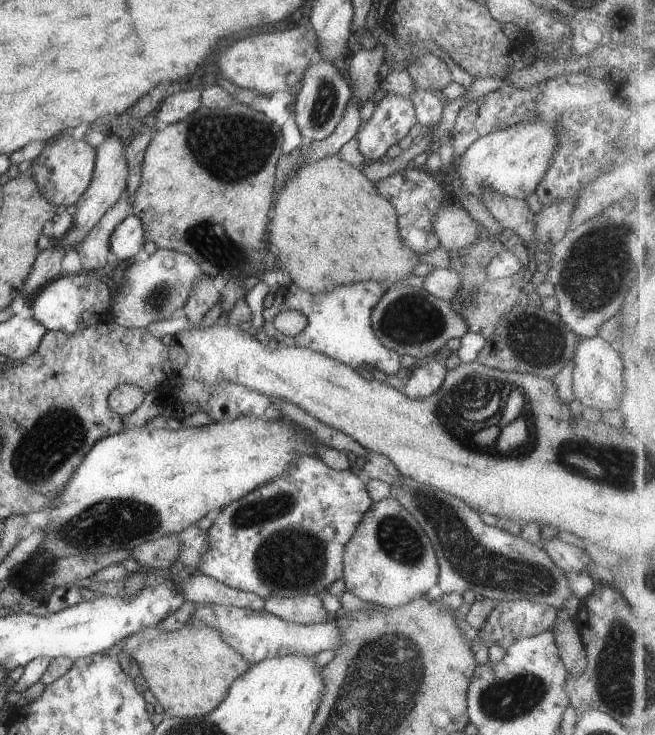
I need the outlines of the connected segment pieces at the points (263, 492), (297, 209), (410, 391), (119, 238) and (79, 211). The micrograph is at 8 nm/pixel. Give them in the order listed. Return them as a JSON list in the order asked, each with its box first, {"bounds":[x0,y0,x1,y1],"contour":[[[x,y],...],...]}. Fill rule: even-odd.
[{"bounds":[198,456,372,599],"contour":[[[296,456],[282,476],[222,509],[207,531],[210,548],[198,570],[262,599],[289,593],[318,596],[343,578],[346,544],[372,504],[362,476],[332,470],[320,457]]]},{"bounds":[267,153,420,294],"contour":[[[337,153],[318,162],[304,164],[284,182],[273,201],[267,238],[279,267],[286,268],[294,284],[298,284],[302,290],[310,290],[312,294],[324,292],[330,285],[364,280],[397,287],[404,278],[413,276],[414,268],[420,263],[420,255],[403,244],[397,216],[391,202],[376,190],[376,183],[364,176],[361,167],[341,160]]]},{"bounds":[402,360,447,400],"contour":[[[430,360],[424,366],[414,366],[402,392],[412,400],[428,398],[442,386],[447,373],[446,366],[436,360]]]},{"bounds":[109,214,145,263],"contour":[[[130,214],[112,232],[109,240],[109,250],[118,260],[127,263],[131,262],[133,256],[140,252],[145,242],[145,233],[141,220],[134,214]]]},{"bounds":[54,132,129,250],"contour":[[[107,132],[104,142],[96,148],[95,168],[91,184],[86,192],[80,196],[80,200],[76,202],[76,213],[72,223],[75,229],[65,234],[64,238],[54,238],[54,245],[64,246],[68,250],[77,250],[84,238],[90,233],[90,230],[100,222],[104,214],[114,204],[118,203],[118,198],[121,198],[126,191],[129,176],[124,148],[125,146],[118,136]]]}]

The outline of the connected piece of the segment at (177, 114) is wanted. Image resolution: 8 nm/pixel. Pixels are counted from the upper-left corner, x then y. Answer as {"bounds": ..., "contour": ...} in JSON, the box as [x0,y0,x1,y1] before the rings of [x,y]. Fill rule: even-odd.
{"bounds":[157,89,200,124],"contour":[[[176,89],[171,93],[160,106],[157,119],[164,124],[176,124],[196,112],[200,108],[200,92],[198,90],[188,90],[181,92]]]}

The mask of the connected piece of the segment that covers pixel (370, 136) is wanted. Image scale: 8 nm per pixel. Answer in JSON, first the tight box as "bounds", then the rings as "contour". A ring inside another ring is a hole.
{"bounds":[355,92,417,162],"contour":[[[388,92],[376,103],[371,118],[362,122],[355,137],[365,162],[386,159],[388,149],[399,144],[417,123],[411,99]]]}

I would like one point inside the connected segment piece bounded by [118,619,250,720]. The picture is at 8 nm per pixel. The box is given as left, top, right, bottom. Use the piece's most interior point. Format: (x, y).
(189, 671)

